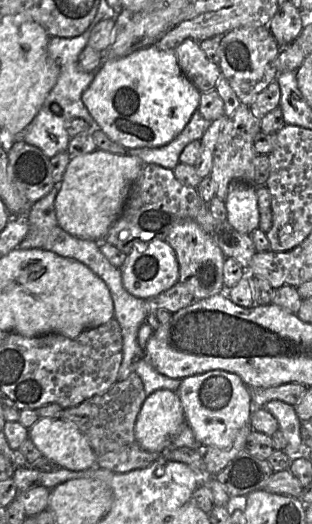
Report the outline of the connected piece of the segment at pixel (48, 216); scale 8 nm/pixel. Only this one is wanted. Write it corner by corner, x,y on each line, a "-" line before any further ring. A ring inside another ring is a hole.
59,184
44,197
36,201
27,213
29,230
18,245
19,249
42,248
53,228
58,223
55,213
55,198

